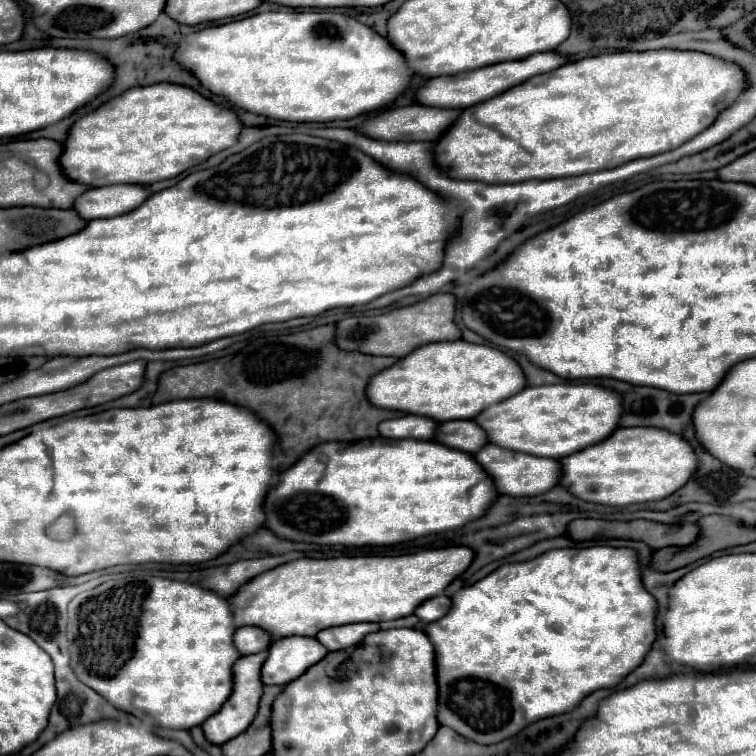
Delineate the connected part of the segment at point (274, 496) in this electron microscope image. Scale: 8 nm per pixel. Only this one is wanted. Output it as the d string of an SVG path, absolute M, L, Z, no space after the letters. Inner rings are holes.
M362 439L362 441L354 441L354 443L320 443L316 447L312 447L308 453L304 453L292 467L288 467L286 471L280 471L272 489L268 491L264 505L262 505L262 513L264 513L264 521L262 527L272 531L276 537L286 539L286 541L296 541L296 543L316 543L316 545L346 545L346 547L364 547L364 545L396 545L402 541L410 541L410 539L418 539L418 537L426 537L426 535L434 535L434 533L444 533L444 531L452 531L458 529L478 517L484 515L486 507L496 499L498 495L494 495L494 491L490 491L490 479L486 479L486 475L482 475L482 467L478 467L478 463L474 463L472 455L462 455L462 451L448 451L448 447L438 447L438 443L434 441L418 441L418 439Z

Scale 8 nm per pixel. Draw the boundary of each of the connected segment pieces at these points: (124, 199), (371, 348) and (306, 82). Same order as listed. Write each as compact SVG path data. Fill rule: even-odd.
M110 185L88 189L74 201L74 211L84 219L102 219L122 215L140 207L148 199L150 191L144 185Z
M436 293L424 301L408 307L394 309L378 317L348 317L336 325L336 347L344 351L360 351L366 355L384 357L406 357L420 345L434 341L456 341L460 339L460 329L454 325L454 295Z
M270 11L206 27L184 37L172 59L190 71L210 93L226 99L234 107L294 123L326 123L376 111L392 103L412 77L406 59L398 51L390 51L384 37L348 15L330 11Z

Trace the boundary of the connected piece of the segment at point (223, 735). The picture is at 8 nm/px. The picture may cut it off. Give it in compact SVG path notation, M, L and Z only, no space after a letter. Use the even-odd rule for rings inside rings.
M266 651L262 653L254 653L254 655L244 655L238 665L234 665L234 693L230 695L230 699L222 705L222 709L218 713L214 713L210 719L206 719L206 723L202 725L208 741L212 743L226 743L230 739L234 739L236 735L244 733L250 723L254 721L256 713L258 713L258 703L260 703L260 697L262 697L262 681L260 681L260 669L262 669L262 663L266 661Z

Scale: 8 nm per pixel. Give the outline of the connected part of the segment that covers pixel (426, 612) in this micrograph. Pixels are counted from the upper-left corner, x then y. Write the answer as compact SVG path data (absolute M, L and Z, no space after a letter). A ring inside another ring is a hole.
M440 595L440 597L428 599L426 603L422 603L422 607L418 607L418 611L414 611L414 615L418 615L426 623L432 623L432 621L444 617L448 611L450 611L450 597Z

